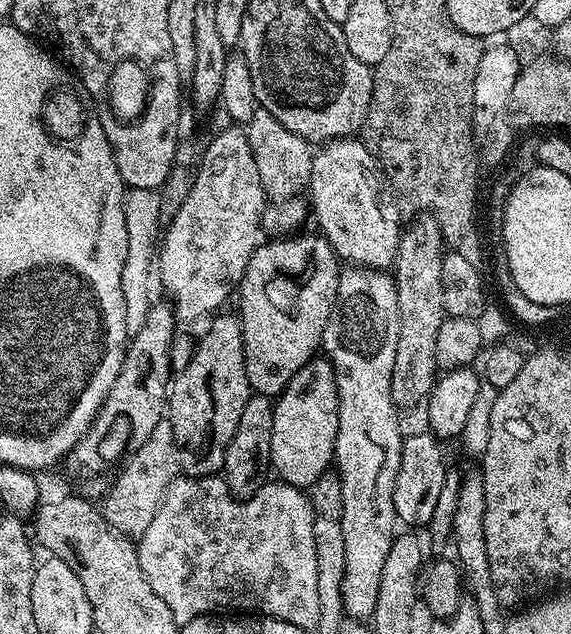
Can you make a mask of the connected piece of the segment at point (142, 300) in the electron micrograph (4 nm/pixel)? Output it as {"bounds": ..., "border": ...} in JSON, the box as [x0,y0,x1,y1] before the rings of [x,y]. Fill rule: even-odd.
{"bounds":[121,188,161,336],"border":[[[130,188],[123,196],[125,209],[125,233],[129,233],[129,253],[125,253],[125,265],[121,269],[121,293],[125,297],[125,329],[128,336],[137,333],[145,325],[145,317],[153,306],[153,258],[157,253],[157,240],[161,235],[158,223],[160,214],[159,192],[156,189]]]}

